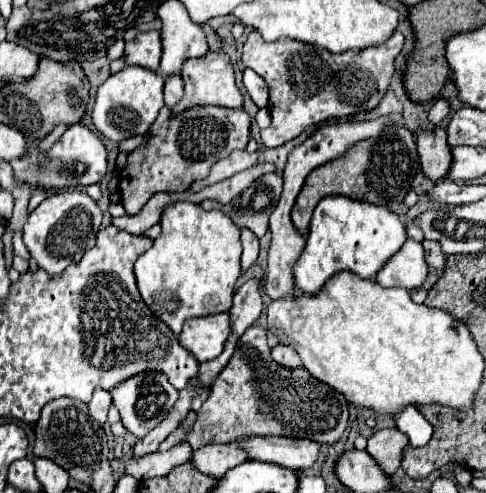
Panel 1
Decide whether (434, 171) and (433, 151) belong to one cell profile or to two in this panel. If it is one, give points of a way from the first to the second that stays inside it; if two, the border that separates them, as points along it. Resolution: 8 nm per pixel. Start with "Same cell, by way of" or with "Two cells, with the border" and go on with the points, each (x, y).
Same cell, by way of (434, 161)

